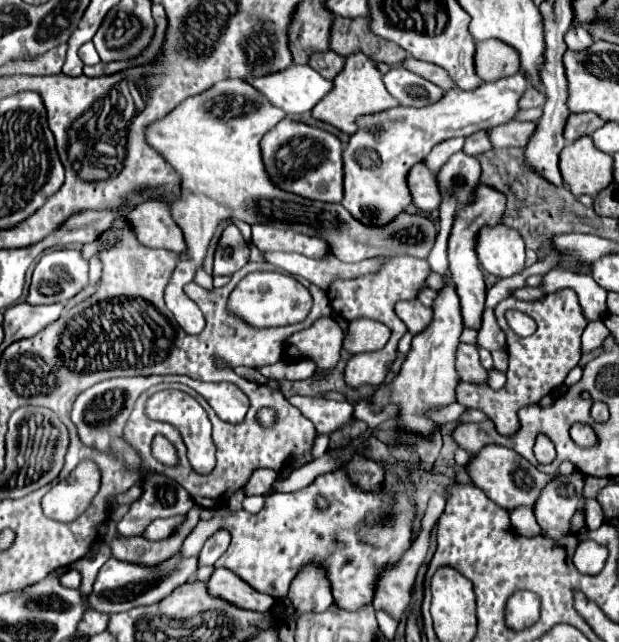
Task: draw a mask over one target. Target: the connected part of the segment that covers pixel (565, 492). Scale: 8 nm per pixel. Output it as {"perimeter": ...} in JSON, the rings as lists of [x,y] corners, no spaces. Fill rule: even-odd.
{"perimeter":[[[558,476],[544,488],[534,514],[542,534],[560,540],[570,534],[570,520],[582,502],[582,480],[578,476]]]}

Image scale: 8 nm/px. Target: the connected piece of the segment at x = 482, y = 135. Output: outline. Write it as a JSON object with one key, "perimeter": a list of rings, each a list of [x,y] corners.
{"perimeter":[[[480,130],[480,132],[472,134],[472,136],[468,136],[466,144],[464,144],[464,152],[472,154],[472,156],[478,156],[480,152],[486,152],[490,148],[492,148],[492,142],[490,142],[486,130]]]}

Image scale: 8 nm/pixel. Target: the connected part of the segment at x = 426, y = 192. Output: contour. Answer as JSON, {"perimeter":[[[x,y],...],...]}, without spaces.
{"perimeter":[[[416,164],[408,174],[408,188],[412,192],[412,204],[422,212],[432,212],[440,206],[442,194],[438,186],[438,178],[426,164]]]}

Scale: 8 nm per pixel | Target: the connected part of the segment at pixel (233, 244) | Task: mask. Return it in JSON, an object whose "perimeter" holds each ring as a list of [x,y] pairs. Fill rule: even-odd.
{"perimeter":[[[228,224],[216,244],[214,252],[214,276],[232,276],[250,258],[250,246],[240,236],[234,224]]]}

